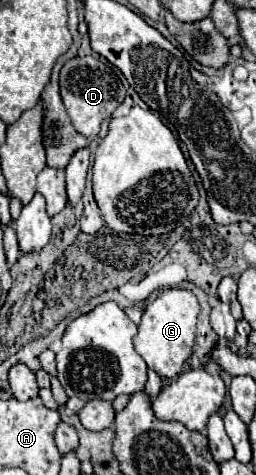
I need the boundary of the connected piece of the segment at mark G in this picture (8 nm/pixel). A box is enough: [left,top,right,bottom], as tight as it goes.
[135,288,199,378]

